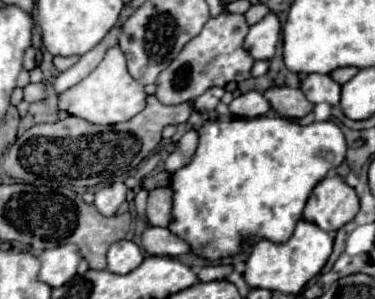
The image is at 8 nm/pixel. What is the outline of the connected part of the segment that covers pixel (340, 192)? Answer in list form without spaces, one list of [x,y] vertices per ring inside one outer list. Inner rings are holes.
[[[331,172],[311,192],[303,218],[317,224],[325,232],[335,232],[355,218],[359,212],[359,198],[345,180]]]

